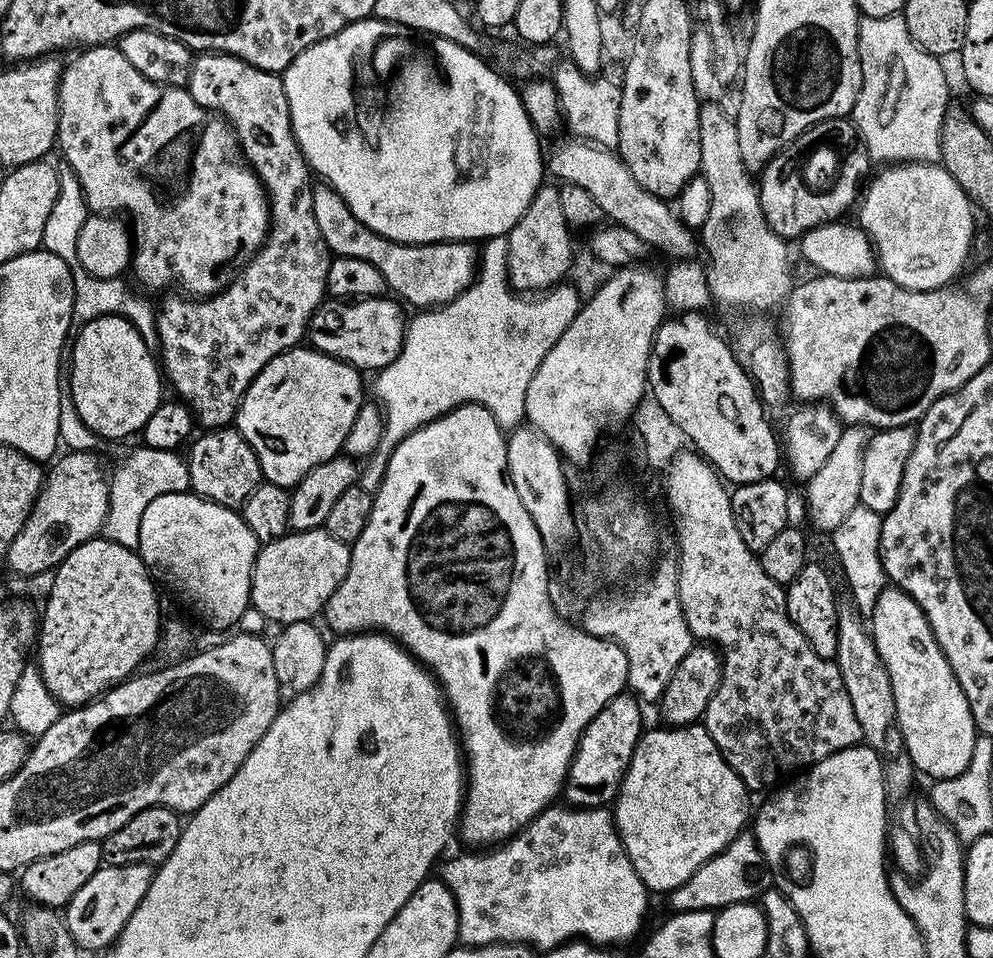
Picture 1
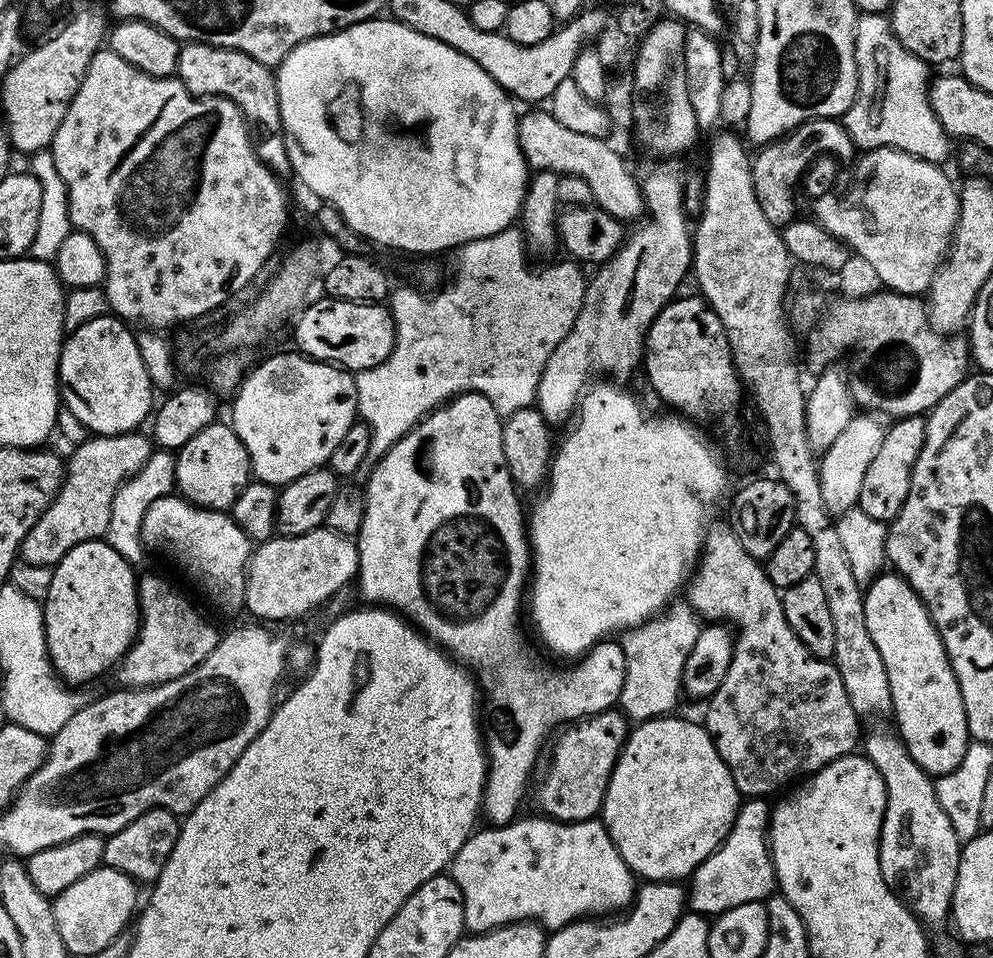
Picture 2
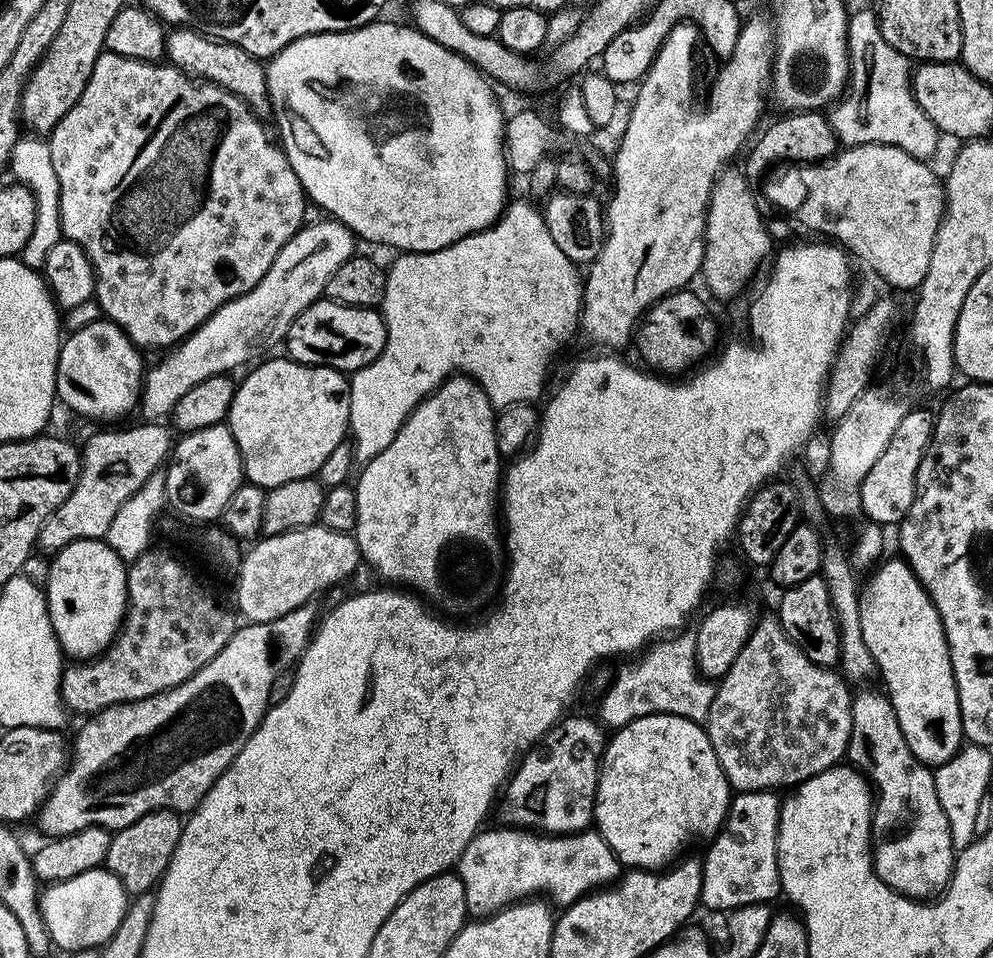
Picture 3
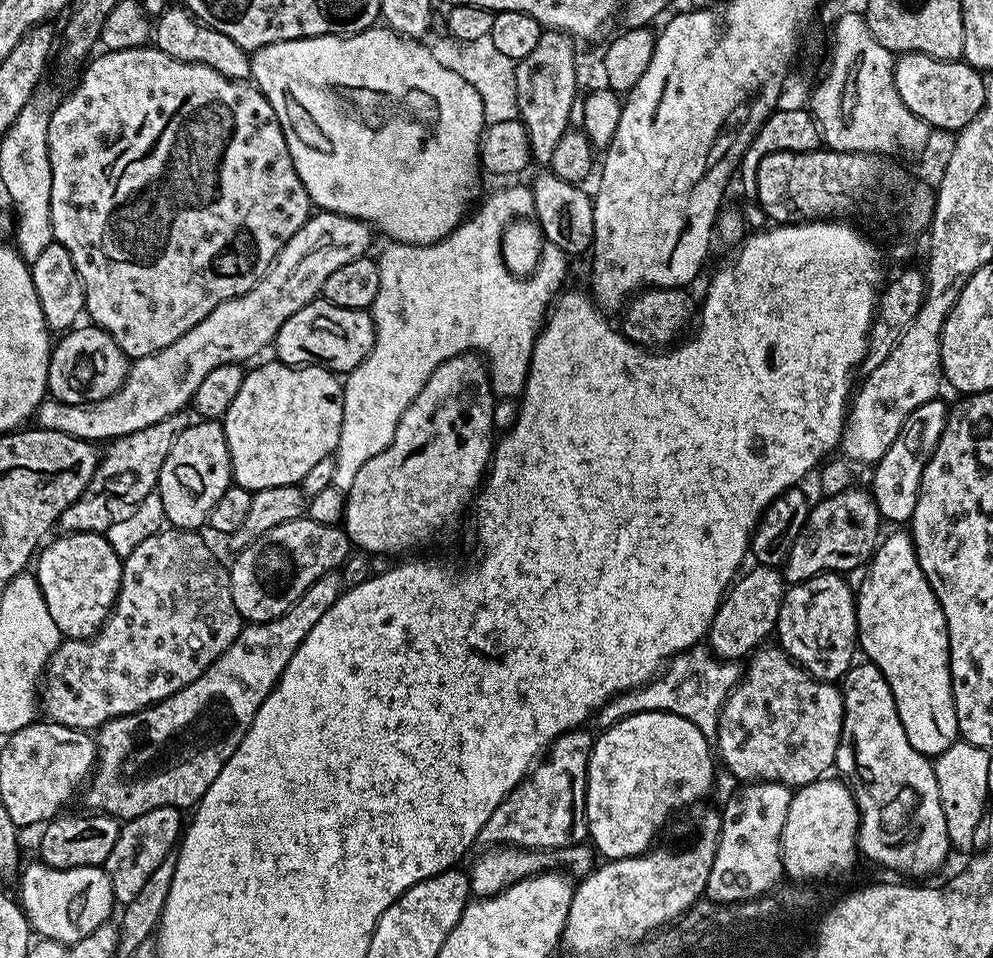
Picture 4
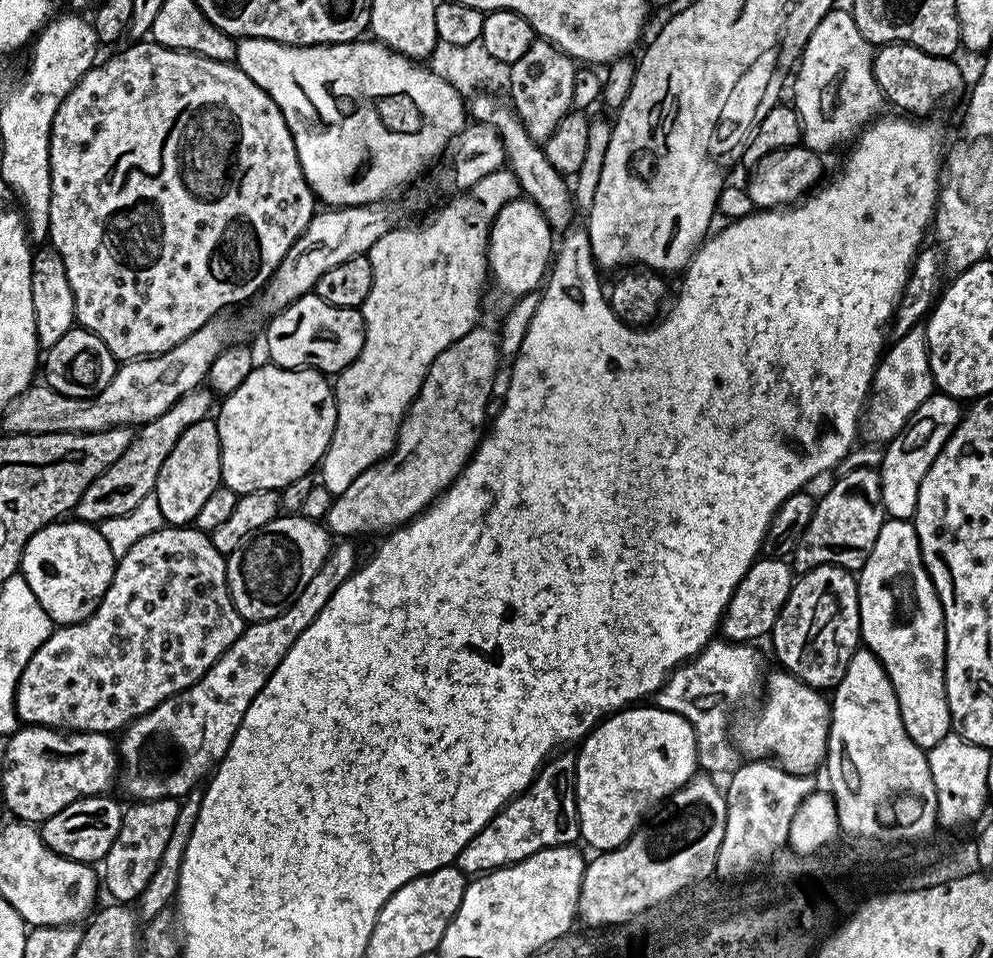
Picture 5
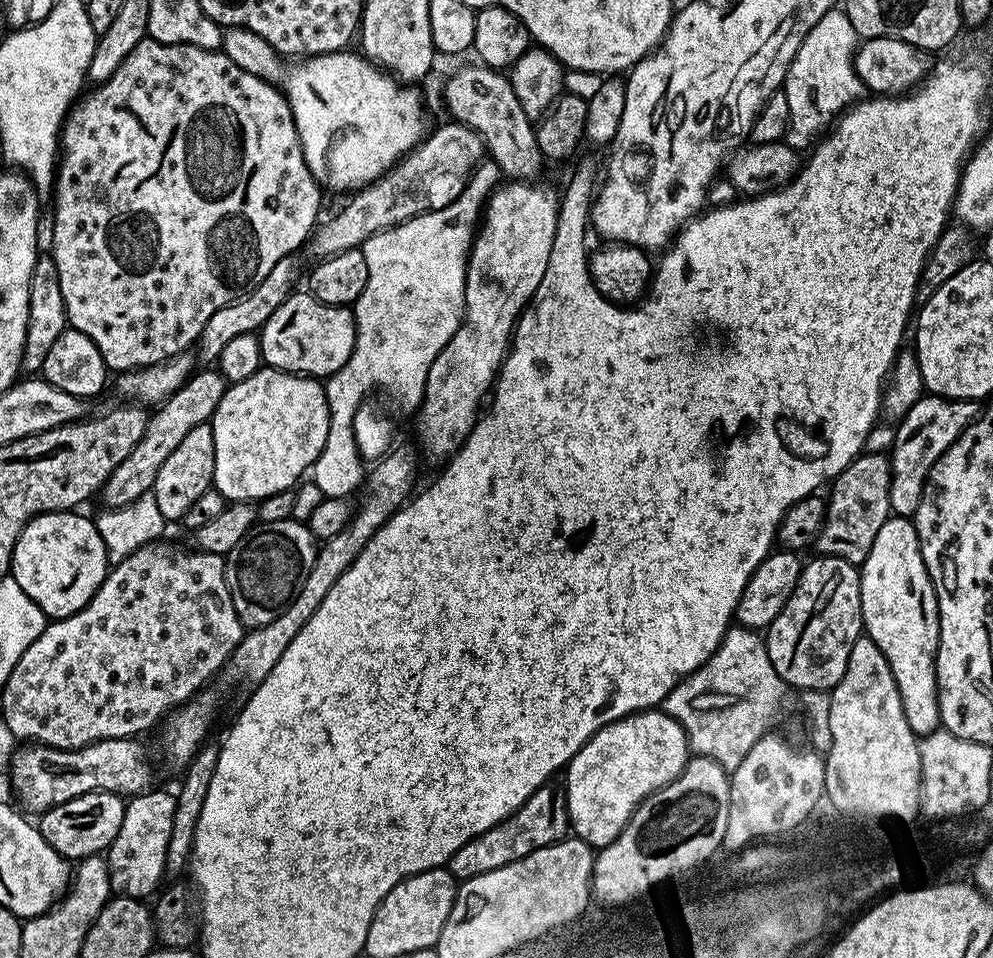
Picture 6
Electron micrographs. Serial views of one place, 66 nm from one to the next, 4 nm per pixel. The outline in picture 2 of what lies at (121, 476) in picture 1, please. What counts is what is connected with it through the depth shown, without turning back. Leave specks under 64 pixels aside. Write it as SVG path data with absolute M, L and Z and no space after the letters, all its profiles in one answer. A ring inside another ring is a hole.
M156 450L153 451L152 457L146 462L146 466L142 466L142 470L138 470L138 474L134 474L131 480L125 480L123 486L118 490L118 494L114 494L114 502L110 506L110 522L108 523L106 542L111 548L118 550L118 554L122 554L122 558L126 558L129 564L139 565L139 560L146 555L144 539L142 538L142 518L146 518L146 510L150 510L150 505L158 502L158 498L169 495L175 487L175 455L168 450Z

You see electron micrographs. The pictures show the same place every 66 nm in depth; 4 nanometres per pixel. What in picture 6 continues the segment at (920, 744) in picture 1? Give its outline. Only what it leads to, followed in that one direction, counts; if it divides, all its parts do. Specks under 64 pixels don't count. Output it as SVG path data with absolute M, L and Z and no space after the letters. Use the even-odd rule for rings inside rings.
M891 515L886 522L882 522L882 530L874 538L874 546L870 546L870 554L866 554L866 562L859 565L860 570L860 618L862 621L863 631L886 654L886 662L890 662L890 670L894 674L894 682L898 686L898 694L902 698L902 710L906 714L906 722L910 722L910 730L918 738L930 735L931 732L940 728L940 711L938 710L938 686L936 685L936 651L940 641L940 611L936 601L936 588L928 576L926 562L922 558L920 549L920 539L916 533L916 525L907 516Z

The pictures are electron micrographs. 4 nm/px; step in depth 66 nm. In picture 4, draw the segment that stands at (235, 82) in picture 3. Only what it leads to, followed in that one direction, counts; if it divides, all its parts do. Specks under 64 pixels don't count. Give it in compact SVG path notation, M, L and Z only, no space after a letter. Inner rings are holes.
M169 6L160 13L154 24L154 44L170 54L170 58L191 64L205 64L218 70L218 74L228 80L247 81L252 74L252 58L245 48L238 46L234 38L226 38L226 34L203 24L183 6Z

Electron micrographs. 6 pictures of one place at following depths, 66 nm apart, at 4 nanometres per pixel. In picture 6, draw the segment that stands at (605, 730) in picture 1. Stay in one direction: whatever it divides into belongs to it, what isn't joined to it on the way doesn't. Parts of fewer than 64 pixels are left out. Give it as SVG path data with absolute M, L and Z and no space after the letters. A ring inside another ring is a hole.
M549 782L534 790L534 794L526 798L526 802L513 816L506 817L501 824L495 824L490 830L466 842L466 846L462 846L451 856L446 867L457 881L478 878L478 874L510 866L510 862L518 862L534 850L557 844L558 841L565 839L569 832L568 807L563 787L559 783Z

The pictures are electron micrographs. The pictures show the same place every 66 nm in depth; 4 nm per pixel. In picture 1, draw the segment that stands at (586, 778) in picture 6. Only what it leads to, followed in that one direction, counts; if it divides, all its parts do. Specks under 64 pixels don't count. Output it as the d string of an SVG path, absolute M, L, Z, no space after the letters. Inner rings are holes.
M703 723L659 727L645 731L634 746L630 766L616 790L614 819L622 846L649 893L670 894L745 831L744 823L750 820L750 793L742 778L730 770Z

